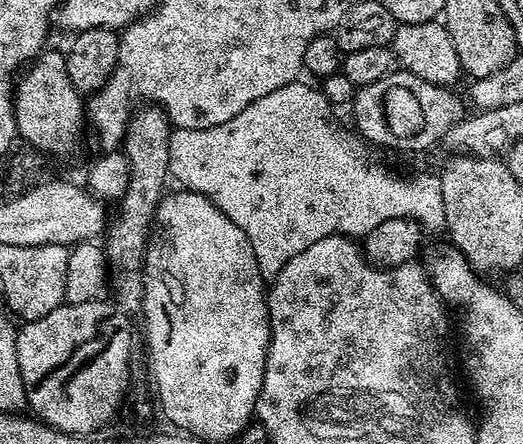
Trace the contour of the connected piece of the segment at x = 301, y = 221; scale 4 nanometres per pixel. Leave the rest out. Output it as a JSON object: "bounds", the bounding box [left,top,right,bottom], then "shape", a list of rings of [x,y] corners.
{"bounds":[169,80,448,276],"shape":[[[297,80],[278,88],[274,92],[270,92],[270,96],[262,96],[262,100],[254,100],[254,104],[250,104],[238,116],[234,116],[234,120],[230,120],[226,124],[220,124],[218,128],[208,128],[206,130],[173,129],[170,136],[169,175],[175,181],[177,178],[183,189],[192,190],[195,194],[205,194],[223,214],[230,216],[230,220],[234,220],[234,224],[238,224],[238,228],[242,228],[242,232],[246,232],[246,240],[250,240],[250,248],[254,248],[254,256],[260,265],[260,273],[265,276],[280,274],[285,264],[290,260],[294,260],[294,256],[298,256],[298,252],[310,248],[310,244],[318,244],[323,238],[337,236],[360,240],[363,239],[364,235],[374,232],[374,228],[378,228],[378,224],[383,224],[386,220],[409,218],[417,222],[421,230],[429,235],[443,235],[448,229],[446,208],[442,204],[442,188],[440,187],[439,177],[412,178],[407,182],[406,179],[399,178],[398,175],[391,174],[390,171],[383,170],[382,167],[375,166],[374,163],[367,162],[364,158],[359,158],[348,147],[348,142],[340,135],[339,128],[332,123],[332,114],[334,114],[333,107],[329,106],[323,89],[316,87],[315,90],[314,87],[307,86],[304,80]]]}

